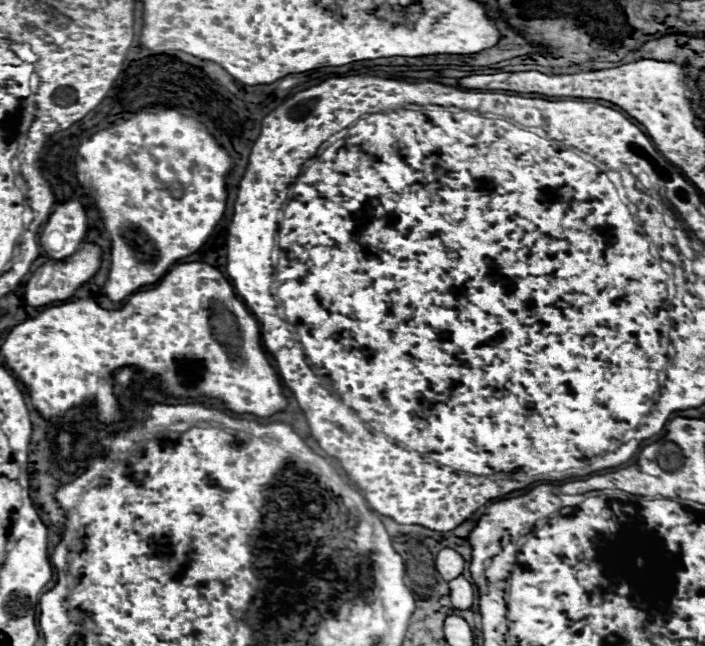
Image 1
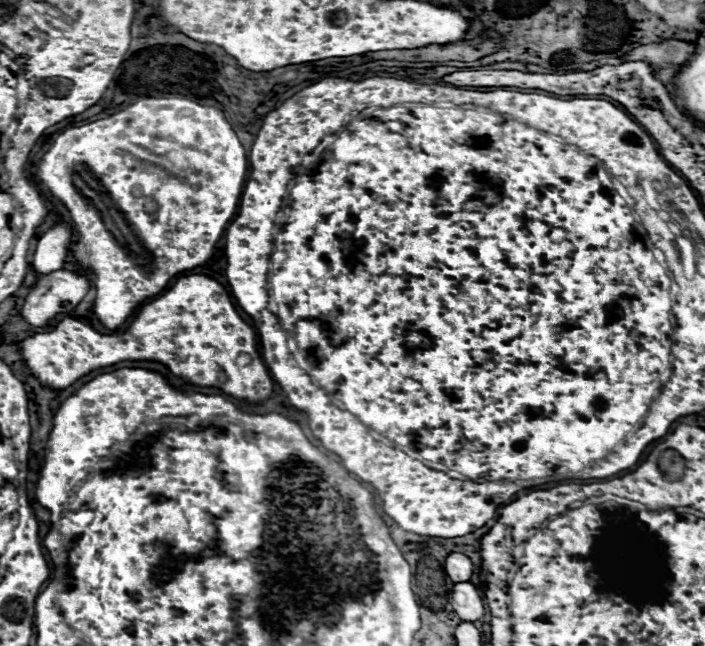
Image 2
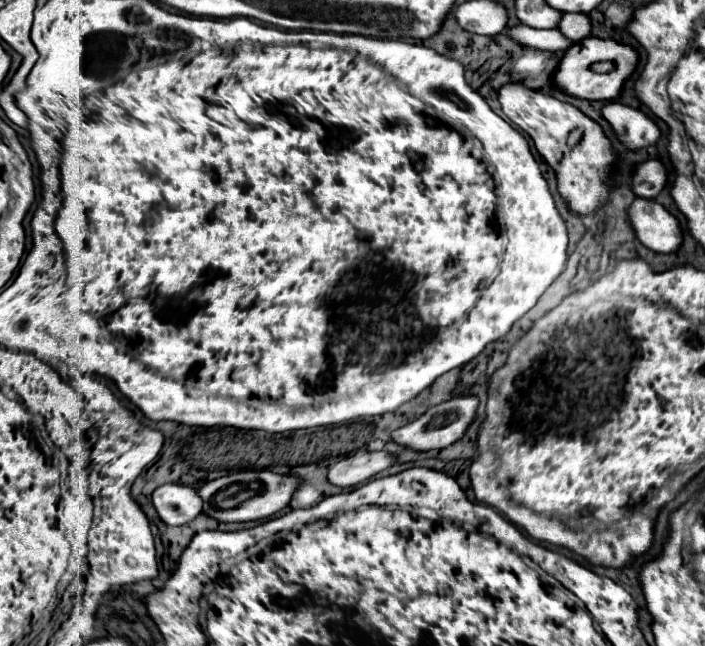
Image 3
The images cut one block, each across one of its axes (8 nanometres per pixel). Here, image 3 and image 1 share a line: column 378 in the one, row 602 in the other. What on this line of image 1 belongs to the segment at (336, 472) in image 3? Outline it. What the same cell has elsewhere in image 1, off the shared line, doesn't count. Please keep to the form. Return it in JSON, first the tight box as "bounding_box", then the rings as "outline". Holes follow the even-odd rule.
{"bounding_box":[448,576,474,610],"outline":[[[458,576],[458,578],[450,580],[448,586],[450,586],[452,606],[458,608],[458,610],[468,610],[474,602],[474,586],[464,576]]]}

